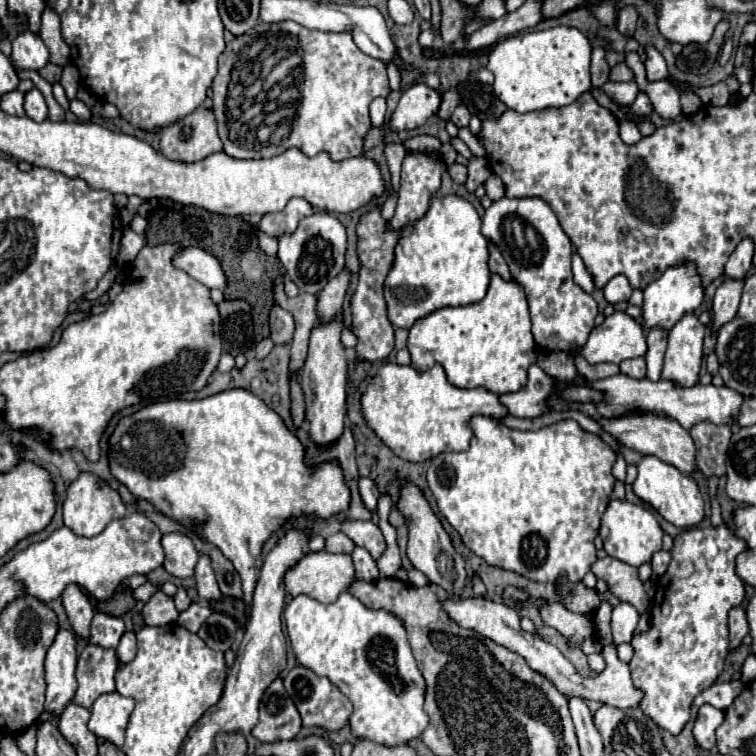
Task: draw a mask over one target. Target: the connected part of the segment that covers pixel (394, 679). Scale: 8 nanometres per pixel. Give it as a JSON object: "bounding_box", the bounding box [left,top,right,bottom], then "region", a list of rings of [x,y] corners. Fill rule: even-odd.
{"bounding_box":[284,593,428,745],"region":[[[342,593],[338,601],[330,605],[310,599],[308,595],[298,595],[286,605],[284,621],[296,661],[302,667],[312,669],[318,677],[328,677],[354,705],[350,729],[356,737],[386,745],[400,745],[422,735],[428,725],[428,715],[422,709],[426,683],[416,667],[410,643],[406,639],[406,629],[398,617],[388,611],[368,609],[354,595]]]}

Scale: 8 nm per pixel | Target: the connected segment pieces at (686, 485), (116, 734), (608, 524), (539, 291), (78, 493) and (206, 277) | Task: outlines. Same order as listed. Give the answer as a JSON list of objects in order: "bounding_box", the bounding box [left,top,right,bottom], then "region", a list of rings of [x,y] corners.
[{"bounding_box":[632,455,704,529],"region":[[[654,455],[642,457],[642,461],[638,463],[638,477],[632,487],[634,487],[634,493],[642,501],[652,505],[666,521],[670,521],[672,525],[680,529],[696,527],[704,519],[704,501],[702,501],[696,481],[688,477],[686,473],[682,473],[678,467],[664,463]]]},{"bounding_box":[88,693,134,747],"region":[[[104,693],[92,705],[92,717],[88,721],[88,729],[116,747],[124,745],[124,729],[128,717],[134,709],[134,699],[124,697],[120,693]]]},{"bounding_box":[600,499,662,567],"region":[[[612,499],[602,515],[602,525],[600,525],[600,537],[604,541],[604,551],[622,561],[622,563],[628,563],[628,565],[634,565],[634,567],[640,567],[642,563],[650,561],[652,555],[656,551],[662,549],[662,529],[656,521],[656,517],[640,507],[640,505],[634,505],[630,501],[618,501],[618,499]]]},{"bounding_box":[482,197,596,353],"region":[[[502,197],[486,209],[482,219],[482,235],[490,239],[504,255],[512,277],[524,287],[530,303],[532,335],[542,351],[574,353],[586,343],[594,317],[596,301],[572,281],[570,257],[572,243],[558,223],[552,207],[540,197],[508,199]]]},{"bounding_box":[64,473,128,537],"region":[[[80,473],[80,477],[68,487],[64,501],[64,525],[70,527],[76,535],[94,537],[98,535],[110,521],[120,519],[128,513],[120,493],[104,479],[98,479],[94,473]]]},{"bounding_box":[172,247,226,289],"region":[[[180,247],[174,253],[172,263],[176,269],[186,271],[190,277],[194,277],[196,281],[200,281],[202,285],[206,285],[210,289],[212,287],[216,287],[216,289],[226,287],[224,271],[222,271],[218,259],[200,247]]]}]

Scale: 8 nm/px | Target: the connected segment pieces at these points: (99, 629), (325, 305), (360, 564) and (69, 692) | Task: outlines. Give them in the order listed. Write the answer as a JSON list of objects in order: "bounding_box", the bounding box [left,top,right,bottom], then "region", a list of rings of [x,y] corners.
[{"bounding_box":[88,611,126,647],"region":[[[98,611],[92,621],[92,631],[90,631],[88,643],[102,645],[102,647],[116,647],[124,631],[126,629],[124,629],[122,617],[114,617],[114,615],[106,615],[106,613]]]},{"bounding_box":[318,267,350,321],"region":[[[344,267],[330,283],[324,287],[320,299],[318,299],[318,319],[320,321],[330,321],[338,311],[342,309],[342,301],[346,295],[346,289],[350,285],[350,271]]]},{"bounding_box":[352,547,378,581],"region":[[[356,547],[352,551],[352,561],[354,561],[354,571],[356,571],[358,579],[362,579],[362,581],[378,579],[376,561],[372,559],[372,555],[364,547]]]},{"bounding_box":[46,629,76,717],"region":[[[58,629],[54,643],[50,645],[48,653],[46,653],[46,711],[52,711],[56,717],[62,713],[62,709],[72,701],[74,691],[76,691],[76,679],[74,679],[74,671],[76,671],[76,635],[74,631],[68,629]]]}]

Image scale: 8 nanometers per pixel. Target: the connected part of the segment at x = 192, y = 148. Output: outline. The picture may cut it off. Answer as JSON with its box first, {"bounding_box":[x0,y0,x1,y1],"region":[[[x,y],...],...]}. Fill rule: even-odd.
{"bounding_box":[160,107,222,163],"region":[[[198,107],[186,119],[168,125],[160,137],[160,153],[170,161],[196,163],[222,151],[214,113]]]}

